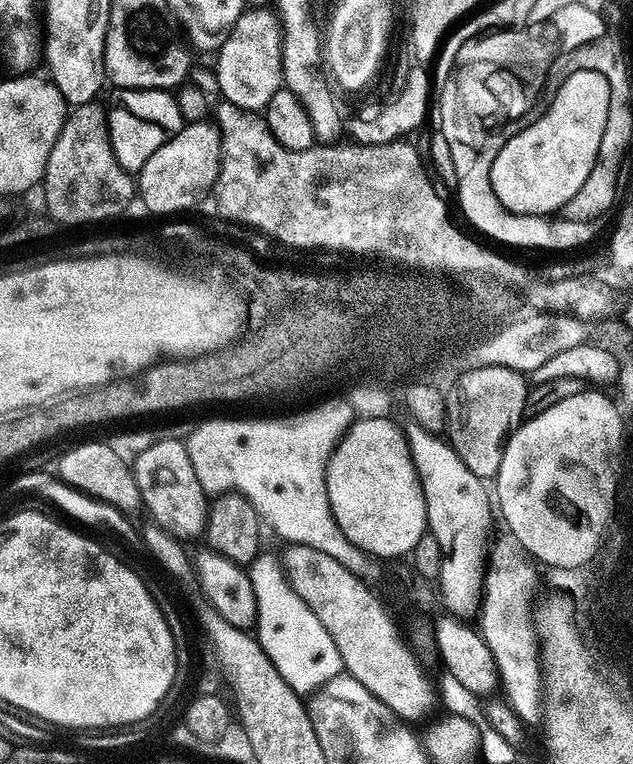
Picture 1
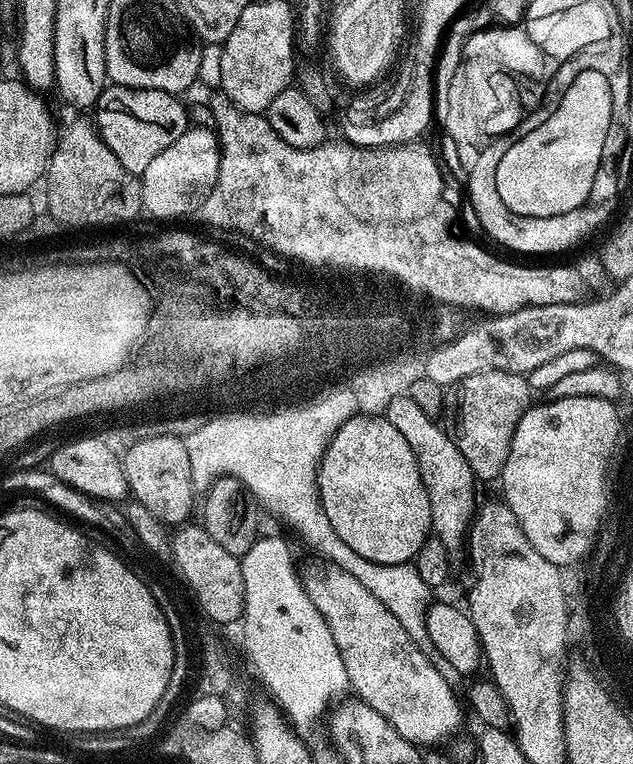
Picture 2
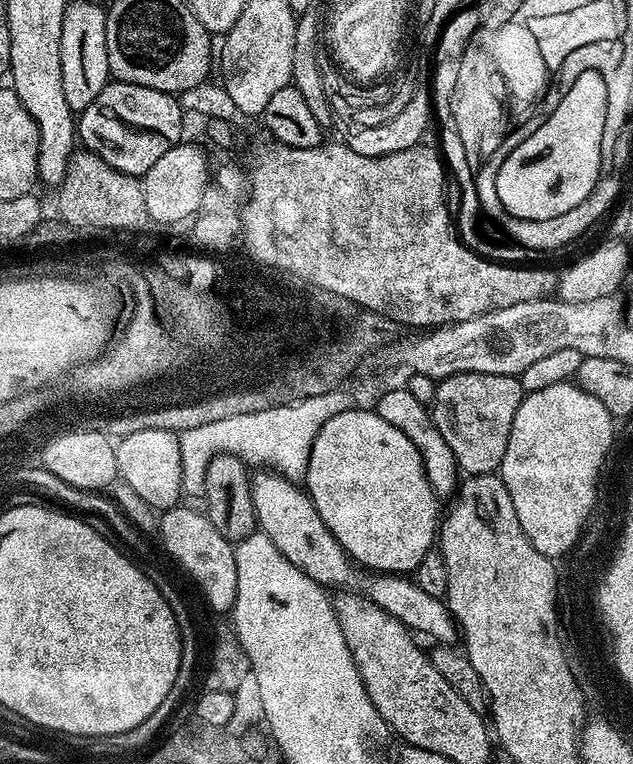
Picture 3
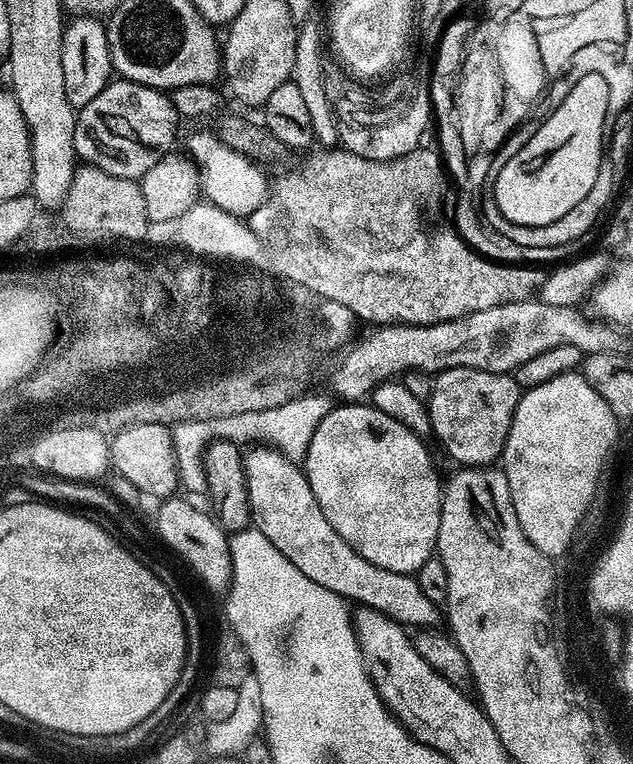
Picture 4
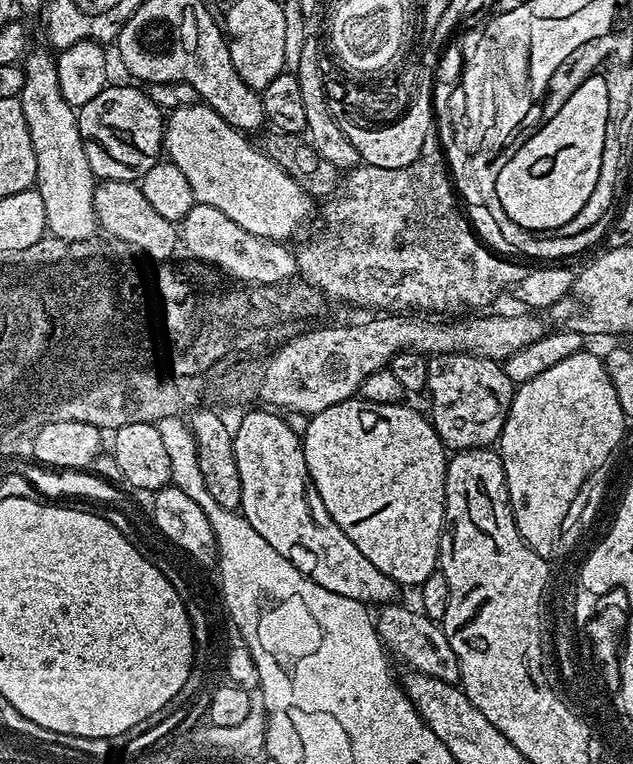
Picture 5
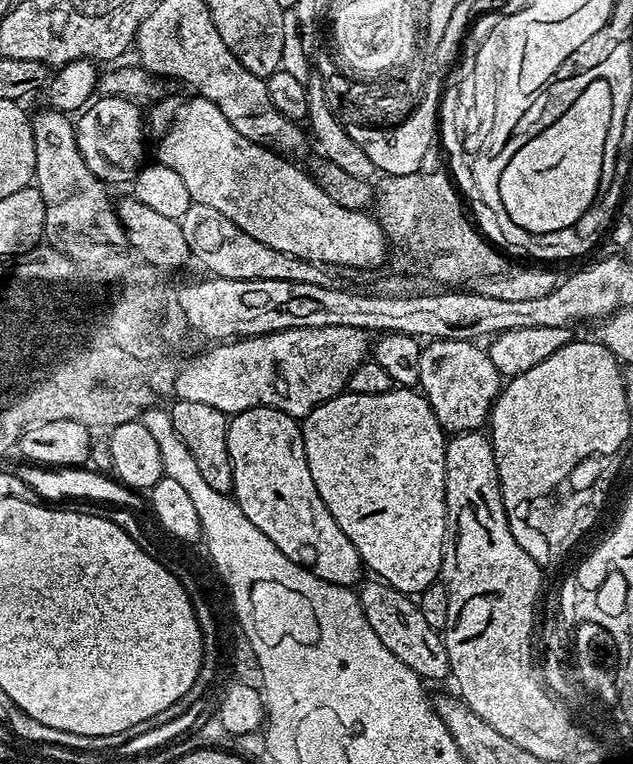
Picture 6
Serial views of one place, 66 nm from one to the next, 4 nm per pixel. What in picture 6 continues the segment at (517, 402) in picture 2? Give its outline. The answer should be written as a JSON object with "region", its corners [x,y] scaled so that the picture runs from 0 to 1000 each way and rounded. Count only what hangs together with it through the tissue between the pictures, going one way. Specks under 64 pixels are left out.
{"region":[[[676,445],[665,454],[660,508],[679,526],[703,567],[763,562],[773,554],[791,507],[790,486],[780,474],[774,474],[769,459],[757,449],[744,445]]]}

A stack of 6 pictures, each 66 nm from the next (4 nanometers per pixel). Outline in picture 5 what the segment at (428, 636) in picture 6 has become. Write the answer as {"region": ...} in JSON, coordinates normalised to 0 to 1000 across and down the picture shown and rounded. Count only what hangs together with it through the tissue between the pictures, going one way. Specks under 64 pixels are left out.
{"region":[[[621,788],[599,795],[591,815],[602,842],[618,855],[621,852],[638,864],[648,872],[646,876],[679,887],[692,887],[706,895],[725,897],[724,861],[717,851],[711,851],[711,840],[705,835],[700,821],[690,813],[678,810],[659,797],[648,798],[632,792],[632,788]]]}

